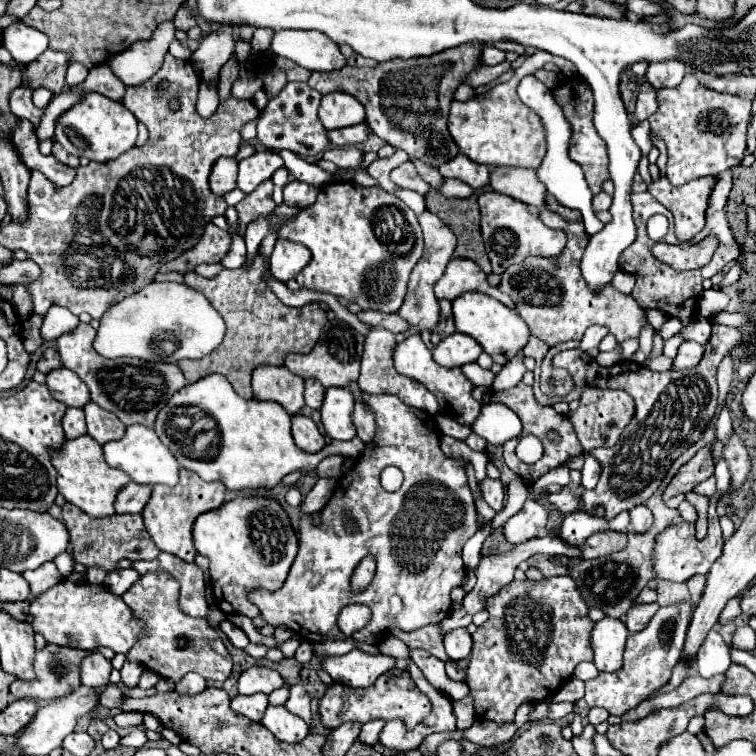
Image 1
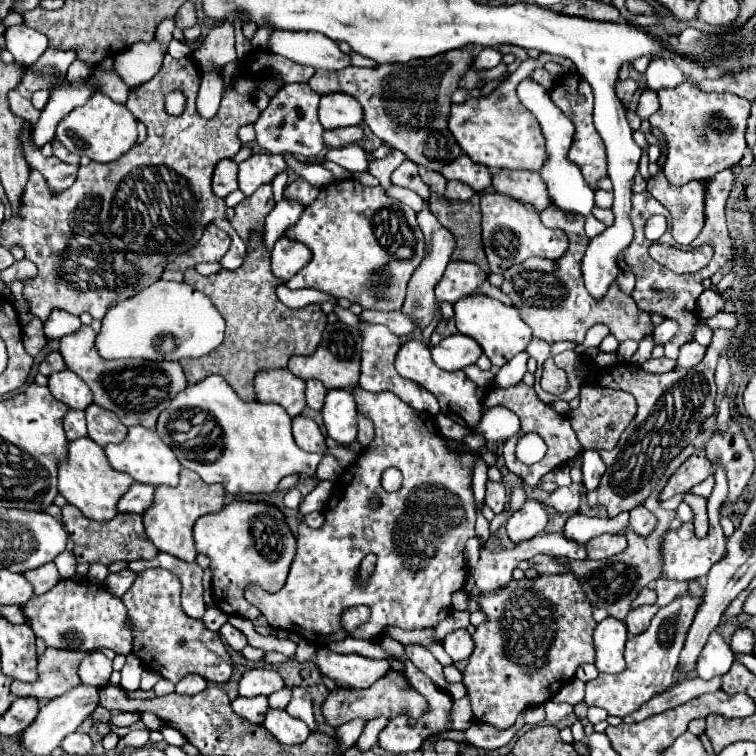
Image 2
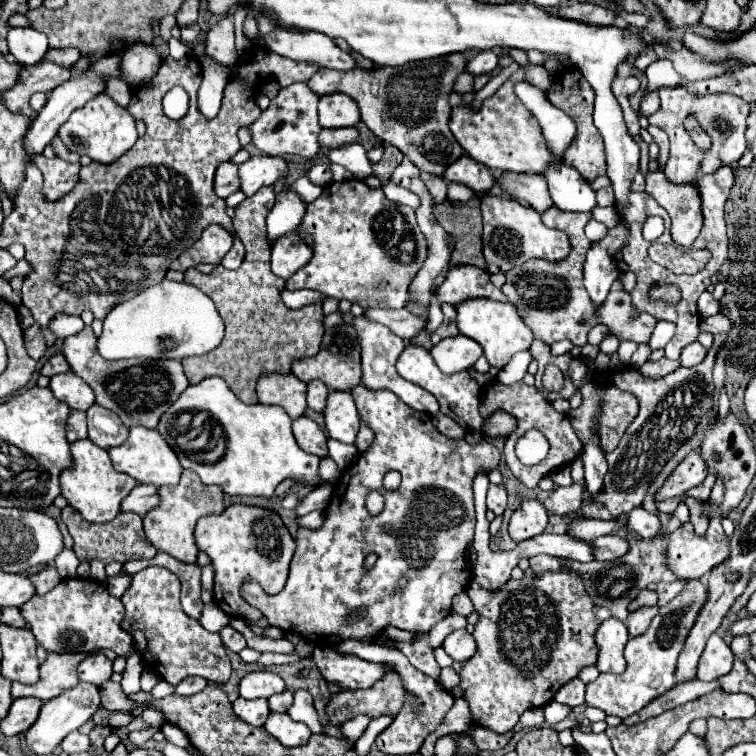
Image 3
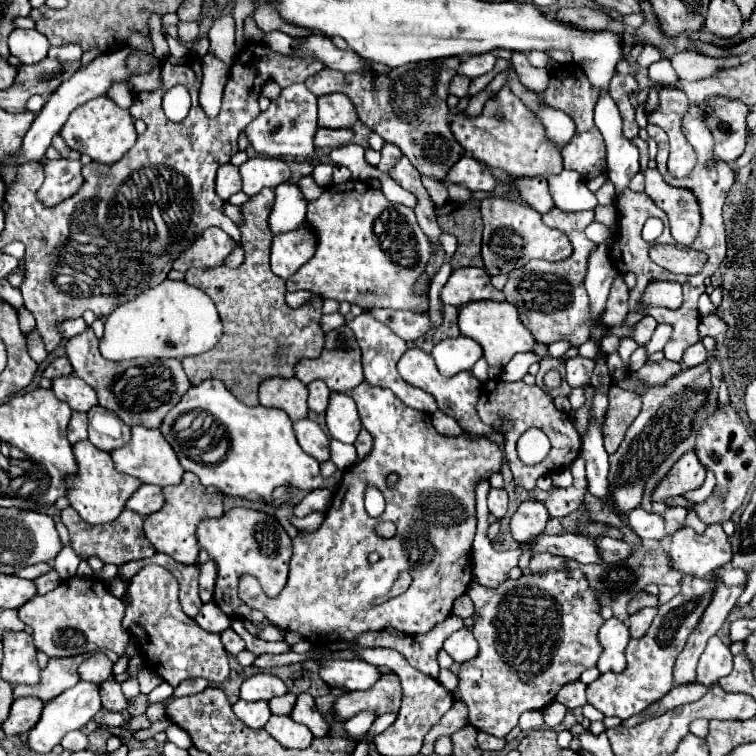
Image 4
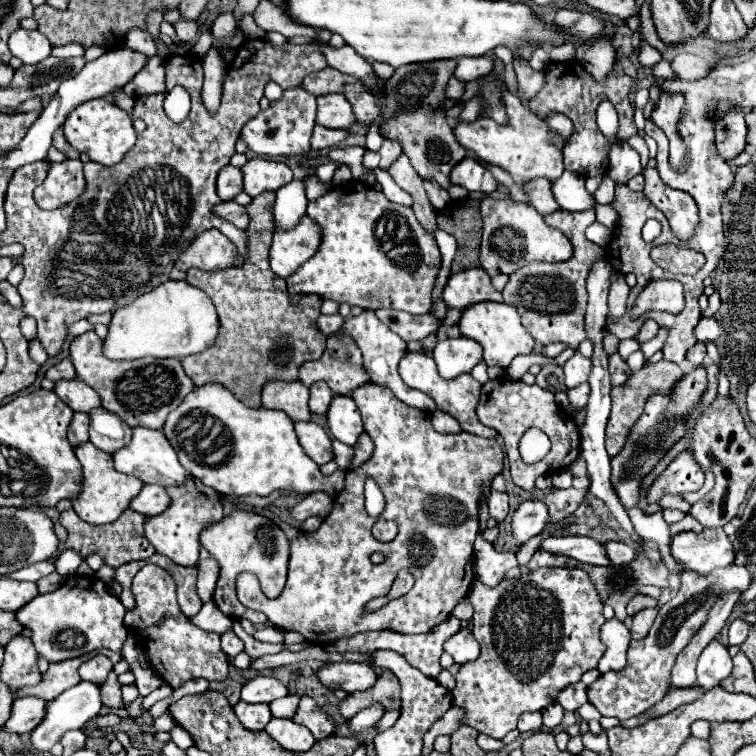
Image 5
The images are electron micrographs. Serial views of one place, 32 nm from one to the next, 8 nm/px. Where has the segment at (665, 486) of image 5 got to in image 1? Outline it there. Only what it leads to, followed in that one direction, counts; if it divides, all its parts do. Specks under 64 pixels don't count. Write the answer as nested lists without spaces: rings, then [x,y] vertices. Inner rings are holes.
[[[700,448],[696,456],[692,456],[672,478],[672,482],[666,486],[662,500],[670,500],[674,494],[690,492],[696,484],[704,482],[714,474],[714,458],[710,456],[708,448]]]

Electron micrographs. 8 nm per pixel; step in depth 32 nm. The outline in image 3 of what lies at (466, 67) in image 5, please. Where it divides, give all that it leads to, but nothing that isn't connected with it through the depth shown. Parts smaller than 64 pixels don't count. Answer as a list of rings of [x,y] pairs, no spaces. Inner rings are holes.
[[[484,50],[484,52],[474,54],[474,56],[466,62],[464,72],[472,74],[472,76],[480,76],[480,74],[492,72],[496,66],[498,66],[498,56],[496,56],[492,50]]]

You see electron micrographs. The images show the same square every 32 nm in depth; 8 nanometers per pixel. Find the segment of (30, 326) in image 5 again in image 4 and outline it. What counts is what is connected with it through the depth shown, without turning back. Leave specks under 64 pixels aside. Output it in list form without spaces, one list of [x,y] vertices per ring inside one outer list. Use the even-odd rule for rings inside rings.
[[[22,306],[19,311],[19,325],[23,334],[30,334],[36,328],[36,321],[33,315]]]

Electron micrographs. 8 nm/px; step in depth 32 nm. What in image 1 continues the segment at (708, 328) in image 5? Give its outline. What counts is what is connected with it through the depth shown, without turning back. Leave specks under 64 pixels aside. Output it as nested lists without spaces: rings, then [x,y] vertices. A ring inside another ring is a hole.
[[[720,312],[718,316],[710,318],[710,324],[716,326],[716,324],[722,324],[722,326],[740,326],[742,322],[746,322],[746,318],[742,314],[730,314],[730,312]]]

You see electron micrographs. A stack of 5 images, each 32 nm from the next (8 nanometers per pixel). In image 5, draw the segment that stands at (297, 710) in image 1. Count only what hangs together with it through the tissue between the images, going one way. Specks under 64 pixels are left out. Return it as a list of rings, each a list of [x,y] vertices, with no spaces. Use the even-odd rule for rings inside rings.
[[[308,696],[300,698],[300,706],[294,716],[294,722],[306,726],[316,740],[328,738],[336,732],[336,722],[332,718],[328,718],[328,714],[324,710],[320,710],[318,704]]]

